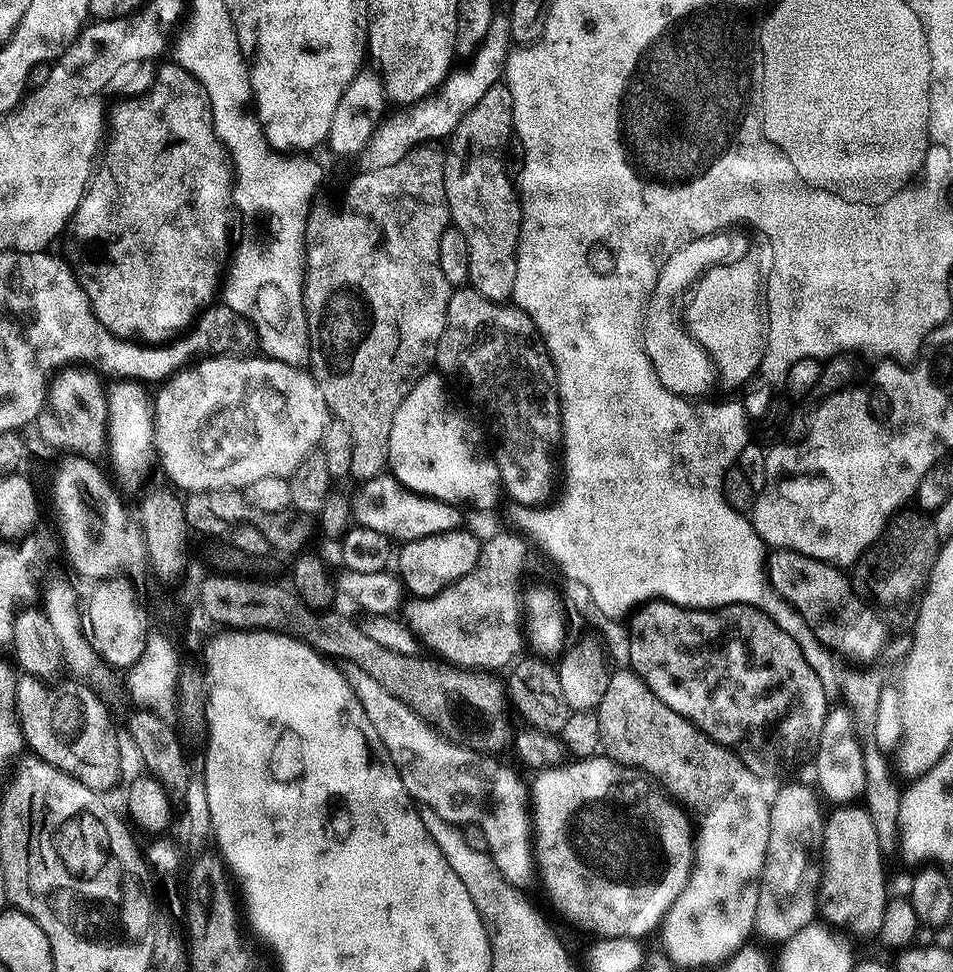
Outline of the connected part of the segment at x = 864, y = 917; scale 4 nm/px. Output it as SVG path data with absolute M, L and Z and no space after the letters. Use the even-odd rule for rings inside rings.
M836 806L831 810L824 821L819 915L825 925L836 930L845 928L852 936L879 937L890 891L884 885L886 856L878 846L874 822L870 822L870 814L862 806Z

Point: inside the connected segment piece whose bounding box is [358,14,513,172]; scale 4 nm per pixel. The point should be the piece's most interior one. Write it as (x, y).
(435, 117)

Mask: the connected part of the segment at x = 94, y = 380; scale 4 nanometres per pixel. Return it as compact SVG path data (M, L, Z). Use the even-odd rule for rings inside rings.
M66 366L53 375L49 381L46 409L36 419L38 432L49 447L72 452L85 448L91 458L103 453L106 446L106 388L100 379L101 375L88 366ZM80 422L83 422L82 426L74 429Z

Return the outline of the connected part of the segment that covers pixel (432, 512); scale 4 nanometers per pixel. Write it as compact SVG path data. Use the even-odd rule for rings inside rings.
M380 473L363 481L357 488L359 490L350 502L353 521L359 527L376 530L394 542L417 540L461 525L459 516L452 513L455 511L448 509L440 500L418 495L401 486L391 473Z

